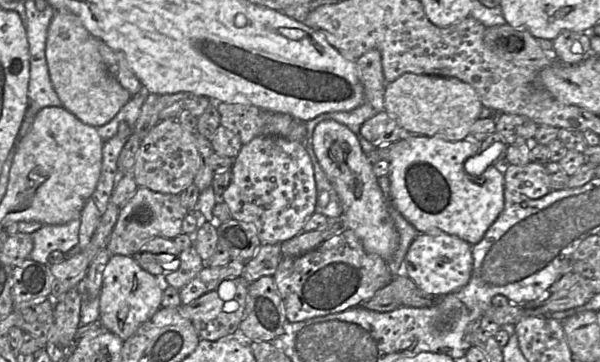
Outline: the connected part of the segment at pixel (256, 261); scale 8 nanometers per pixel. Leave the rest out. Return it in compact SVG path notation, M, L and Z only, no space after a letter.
M263 244L256 255L246 262L242 276L249 284L263 276L273 276L282 259L281 244Z

